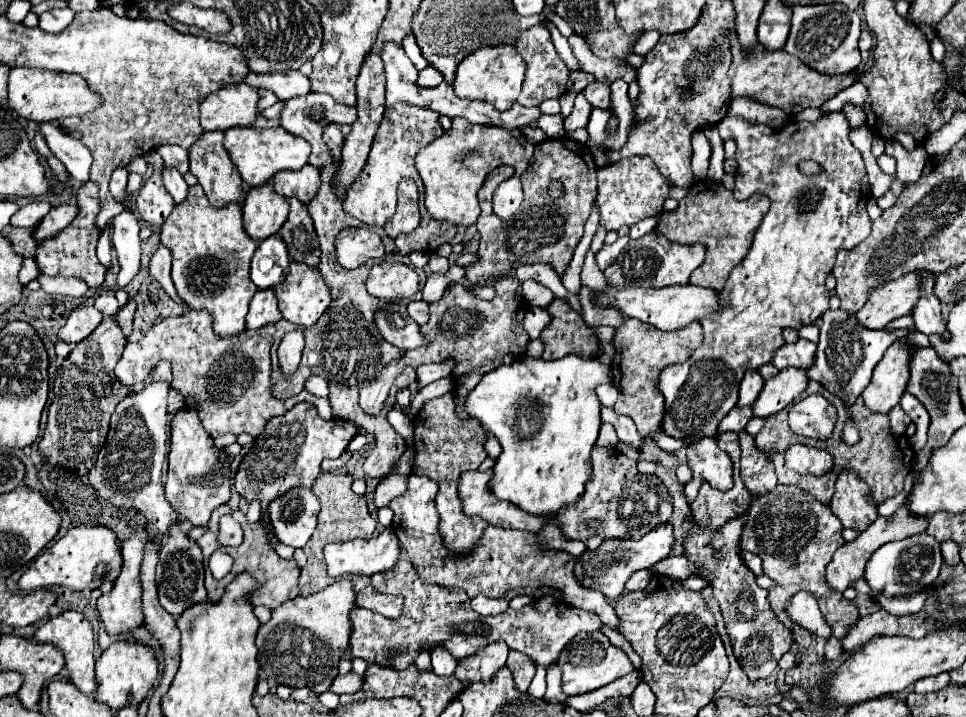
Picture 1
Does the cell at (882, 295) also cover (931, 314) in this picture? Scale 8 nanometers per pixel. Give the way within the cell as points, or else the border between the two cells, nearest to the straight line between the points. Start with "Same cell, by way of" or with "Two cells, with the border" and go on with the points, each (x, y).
Two cells, with the border (910, 314), (911, 310), (913, 309), (913, 306), (915, 306), (915, 304), (919, 301), (920, 298), (920, 289), (922, 284), (920, 273)

